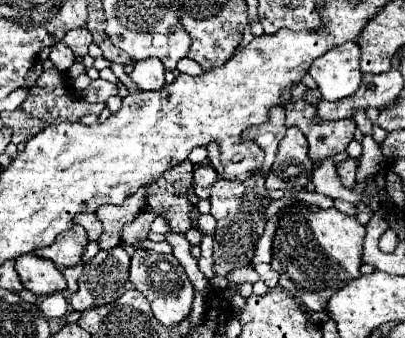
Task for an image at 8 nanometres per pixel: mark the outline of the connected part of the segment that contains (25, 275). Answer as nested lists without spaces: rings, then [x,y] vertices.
[[[22,254],[16,260],[16,272],[26,290],[34,292],[36,296],[52,294],[66,288],[66,278],[54,266],[52,260],[38,258],[36,254]]]

